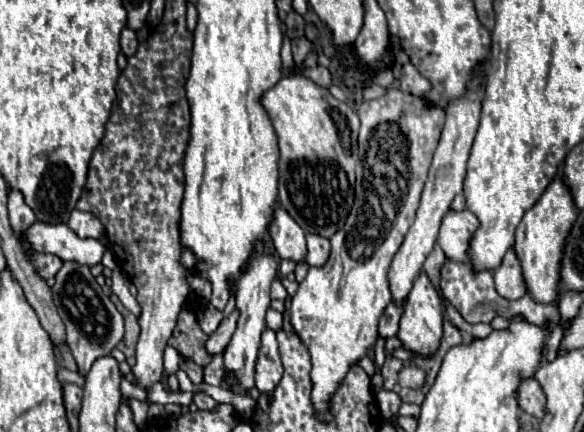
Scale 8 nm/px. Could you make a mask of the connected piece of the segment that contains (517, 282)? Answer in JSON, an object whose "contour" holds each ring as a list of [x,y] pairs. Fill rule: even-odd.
{"contour":[[[509,250],[505,254],[501,266],[493,272],[493,276],[495,276],[495,288],[503,298],[517,300],[517,298],[525,296],[527,288],[525,288],[525,282],[523,282],[521,264],[519,264],[513,250]]]}

